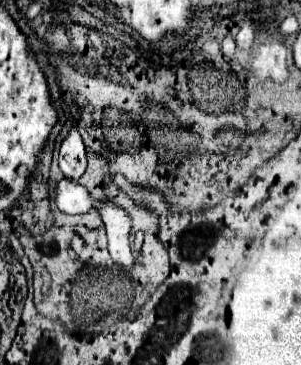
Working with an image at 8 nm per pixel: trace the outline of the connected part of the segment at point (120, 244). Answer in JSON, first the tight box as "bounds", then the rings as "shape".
{"bounds":[105,205,133,269],"shape":[[[119,205],[105,207],[105,231],[109,239],[109,253],[113,261],[125,269],[131,269],[133,257],[127,257],[129,249],[129,231],[131,231],[131,217]]]}

